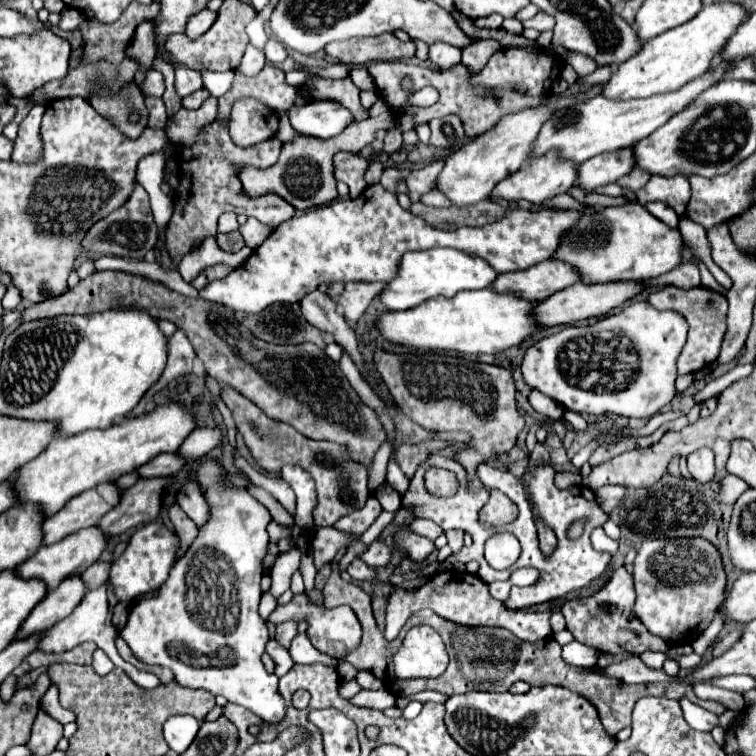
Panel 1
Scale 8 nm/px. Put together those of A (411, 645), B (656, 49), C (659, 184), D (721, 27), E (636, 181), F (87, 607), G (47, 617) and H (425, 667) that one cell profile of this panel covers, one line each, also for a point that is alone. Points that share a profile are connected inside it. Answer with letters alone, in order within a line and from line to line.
A H
B D
C
E
F
G

